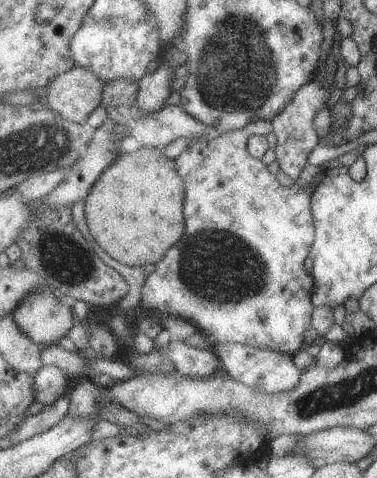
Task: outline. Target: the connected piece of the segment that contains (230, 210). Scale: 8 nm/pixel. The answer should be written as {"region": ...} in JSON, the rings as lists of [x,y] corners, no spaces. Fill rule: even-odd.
{"region":[[[260,120],[251,123],[246,129],[238,129],[234,133],[222,133],[218,139],[195,139],[192,147],[183,153],[178,159],[179,171],[183,174],[184,181],[187,182],[187,223],[188,233],[184,241],[176,245],[176,249],[171,249],[168,257],[157,264],[157,270],[146,277],[146,282],[142,289],[142,304],[148,309],[157,310],[172,317],[183,317],[192,320],[203,333],[210,335],[210,340],[216,343],[244,343],[259,348],[270,348],[276,351],[289,353],[295,356],[304,351],[306,345],[306,331],[315,325],[315,293],[317,281],[312,270],[306,268],[306,259],[312,256],[312,248],[315,247],[317,238],[317,225],[315,219],[313,197],[317,190],[313,186],[300,187],[296,183],[294,187],[287,186],[280,181],[280,177],[272,174],[272,169],[268,165],[255,158],[249,150],[248,143],[252,135],[270,135],[275,131],[273,120]]]}

